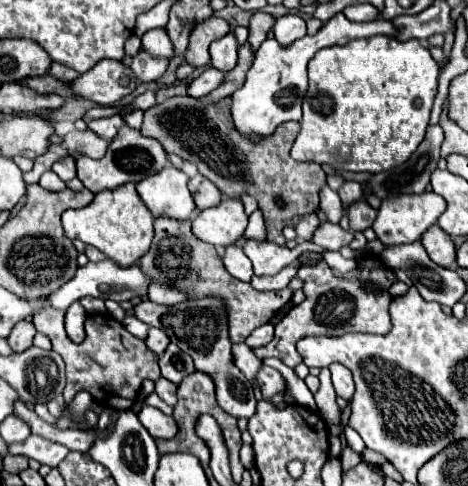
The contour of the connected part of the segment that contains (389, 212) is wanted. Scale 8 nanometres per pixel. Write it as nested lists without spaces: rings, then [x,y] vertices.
[[[426,191],[422,195],[398,195],[394,199],[384,199],[382,207],[378,211],[378,217],[372,225],[372,229],[376,231],[378,239],[384,245],[404,245],[404,243],[414,243],[422,237],[422,233],[436,225],[438,217],[442,215],[442,211],[446,209],[446,201],[436,195],[434,191]]]

